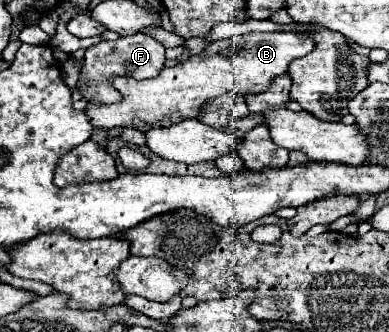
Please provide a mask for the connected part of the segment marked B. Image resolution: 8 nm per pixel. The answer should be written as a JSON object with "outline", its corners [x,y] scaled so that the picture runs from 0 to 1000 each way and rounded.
{"outline":[[[638,96],[622,108],[555,120],[540,127],[519,163],[504,163],[447,205],[416,205],[411,229],[380,241],[319,229],[293,235],[288,253],[314,283],[314,301],[293,313],[226,307],[216,337],[242,386],[350,386],[375,404],[375,386],[422,386],[458,373],[458,361],[509,355],[530,307],[581,277],[622,289],[684,277],[710,229],[740,217],[751,181],[776,175],[802,151],[807,120],[761,96]]]}

